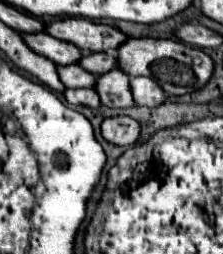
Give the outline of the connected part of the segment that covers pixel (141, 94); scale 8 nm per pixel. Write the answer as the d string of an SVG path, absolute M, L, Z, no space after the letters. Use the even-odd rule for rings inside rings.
M133 77L131 79L131 89L137 105L145 107L159 107L167 101L167 93L163 91L161 85L151 81L149 77Z

